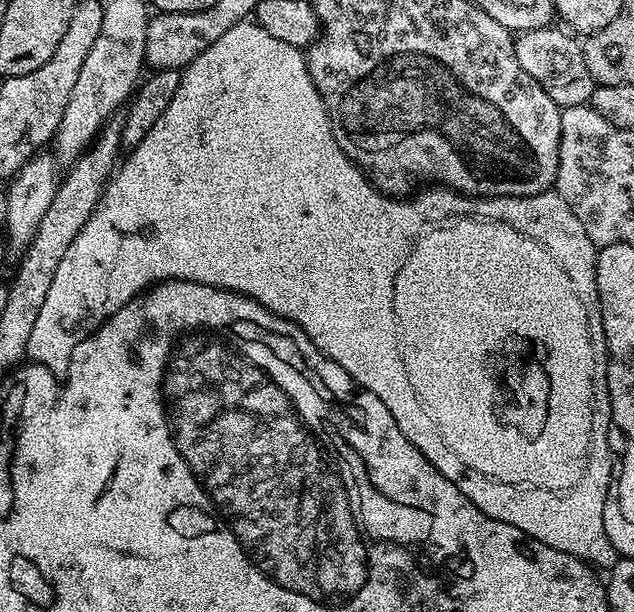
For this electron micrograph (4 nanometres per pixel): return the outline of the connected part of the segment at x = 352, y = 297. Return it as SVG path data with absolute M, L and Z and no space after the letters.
M252 19L239 21L237 25L230 27L226 31L226 35L222 35L222 39L210 43L210 47L206 47L206 51L202 51L189 65L184 66L180 74L180 86L178 91L174 91L174 99L170 99L170 107L166 107L166 111L162 111L162 115L158 115L158 123L154 123L154 127L150 127L150 135L146 135L146 139L131 146L129 153L132 154L128 158L126 158L127 156L123 158L124 166L122 166L122 161L119 168L113 172L108 184L103 186L100 202L97 203L90 219L82 227L82 231L78 231L74 243L70 243L66 255L62 255L62 263L58 263L58 271L54 271L54 279L50 279L50 292L46 295L46 303L42 303L42 311L38 311L38 320L34 322L34 332L30 335L26 354L29 362L37 361L44 368L41 370L52 375L67 374L70 359L74 355L74 347L78 347L78 343L82 343L82 339L89 337L103 321L107 321L122 307L126 307L126 303L134 300L139 293L144 292L145 289L151 289L153 285L162 281L197 281L215 289L230 289L233 293L242 293L245 297L253 297L257 303L272 313L276 313L280 317L287 317L295 325L302 327L302 331L306 331L306 335L314 343L314 347L318 347L321 353L334 359L334 363L338 363L338 367L342 367L342 371L351 375L361 389L378 395L378 399L382 399L382 403L386 403L386 411L390 411L390 415L394 415L394 423L398 423L402 435L406 435L406 439L410 439L410 443L414 443L414 447L418 447L418 451L422 451L422 455L426 455L428 462L442 475L446 475L446 479L450 479L450 483L454 483L454 487L458 487L458 491L462 491L462 495L466 495L466 499L470 499L470 503L474 503L474 507L478 507L483 513L490 515L490 519L498 519L502 523L510 523L510 527L518 527L518 531L522 531L528 537L538 539L538 543L546 543L546 547L554 547L554 551L574 555L579 561L585 561L587 565L591 565L597 570L611 570L618 560L618 554L606 535L604 508L608 498L608 489L612 486L614 476L612 445L608 442L608 429L610 433L613 423L612 400L608 394L608 348L602 327L602 311L596 282L598 247L592 242L590 235L586 235L586 227L582 227L578 215L574 215L574 211L570 211L570 207L566 207L566 199L562 199L560 193L549 191L529 197L467 197L464 193L457 193L454 189L443 187L424 187L415 195L405 197L389 197L388 194L380 192L363 169L350 160L346 151L342 151L342 147L338 147L338 139L334 139L330 115L326 111L326 103L322 103L322 95L318 95L318 87L314 87L310 77L307 56L290 43L282 43L279 39L274 39L274 35L262 31L262 27Z

